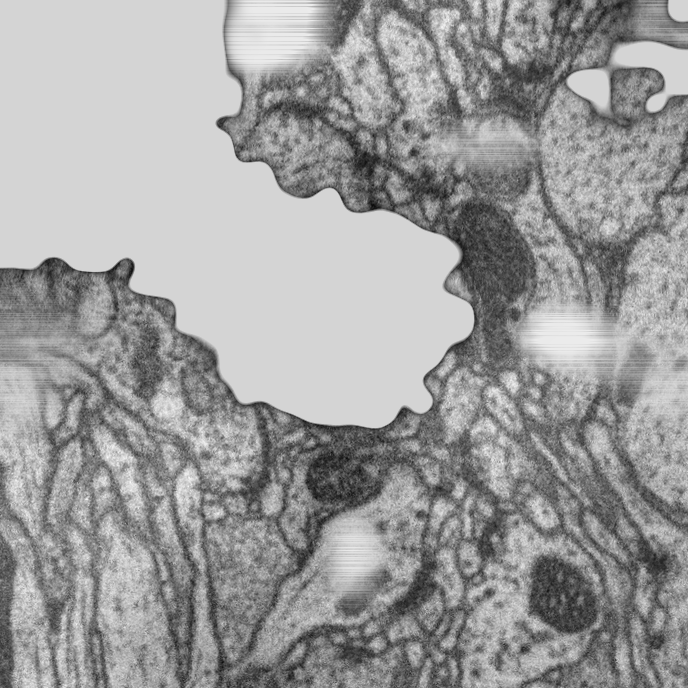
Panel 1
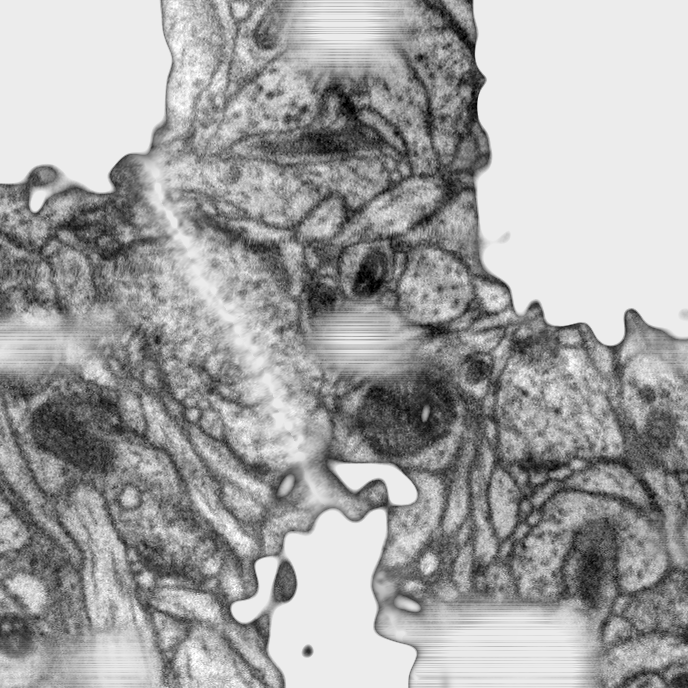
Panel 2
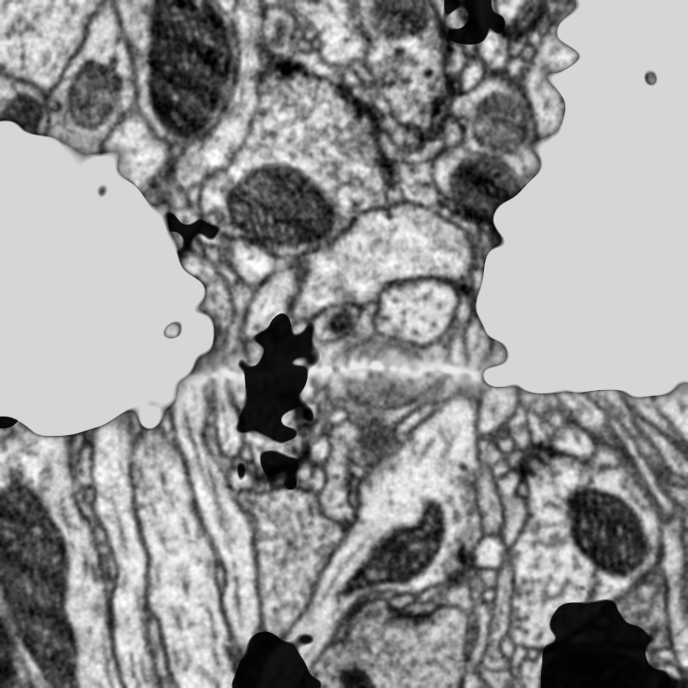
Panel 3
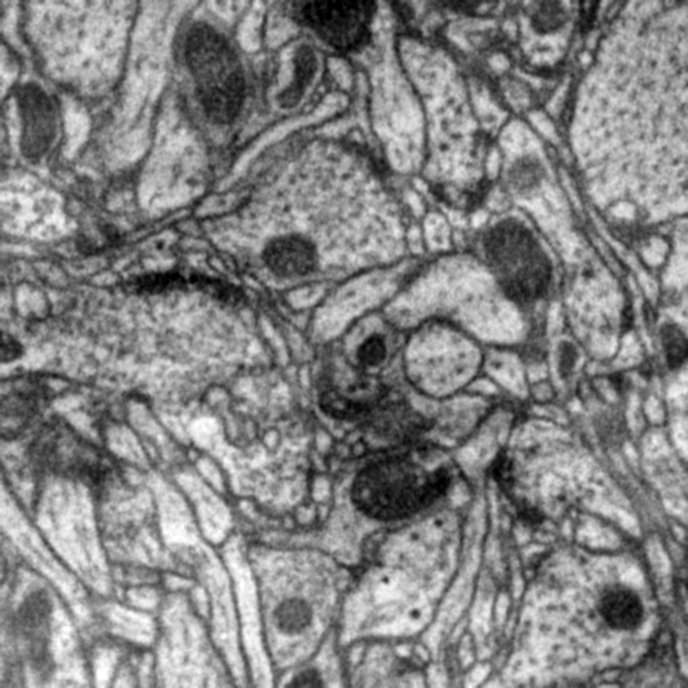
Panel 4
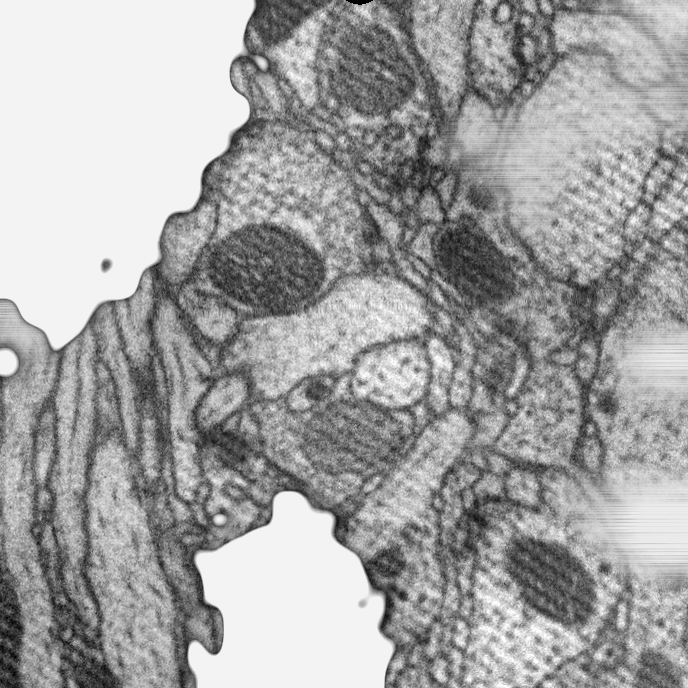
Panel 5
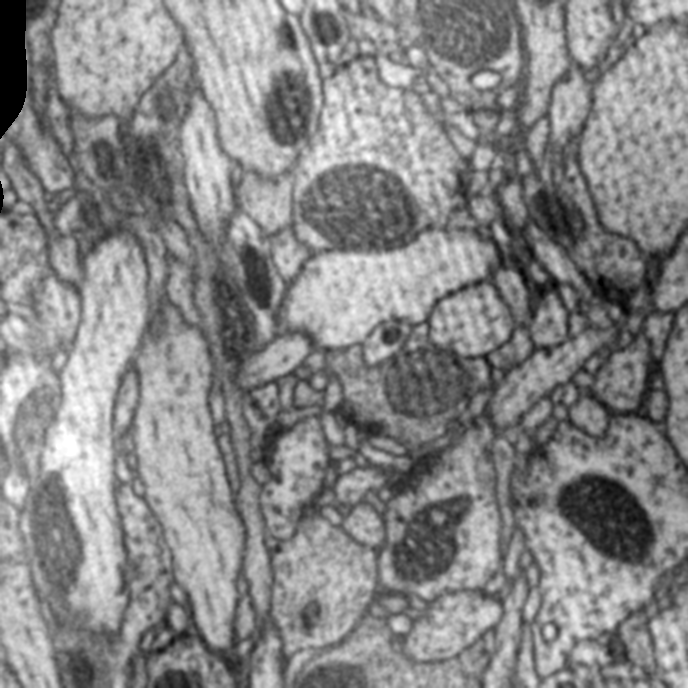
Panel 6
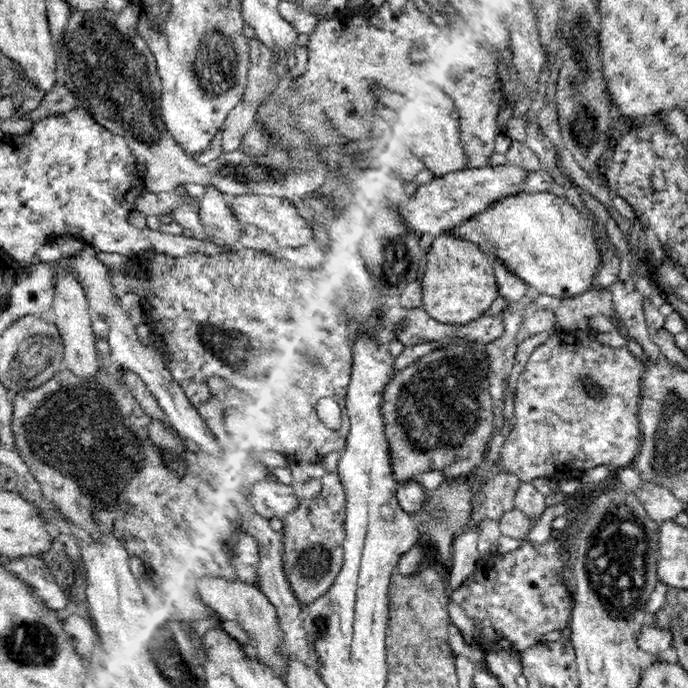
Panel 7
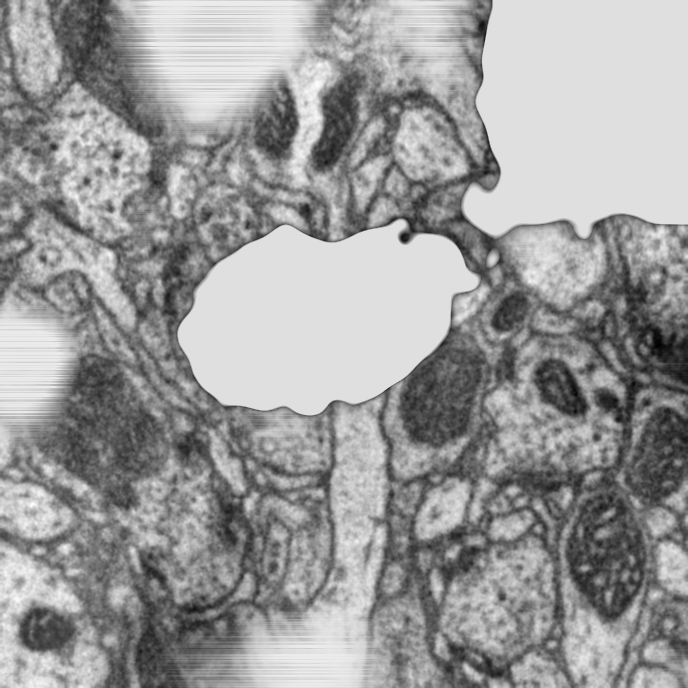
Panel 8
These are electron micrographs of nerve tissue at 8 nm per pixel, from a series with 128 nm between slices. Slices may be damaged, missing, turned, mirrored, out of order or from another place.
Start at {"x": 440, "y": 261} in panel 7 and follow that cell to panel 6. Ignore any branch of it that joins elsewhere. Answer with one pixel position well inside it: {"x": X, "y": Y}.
{"x": 476, "y": 321}

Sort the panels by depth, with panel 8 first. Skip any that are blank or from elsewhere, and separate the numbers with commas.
8, 7, 2, 4, 1, 3, 5, 6

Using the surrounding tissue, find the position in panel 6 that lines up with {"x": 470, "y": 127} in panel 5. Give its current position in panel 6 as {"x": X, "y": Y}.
{"x": 567, "y": 78}

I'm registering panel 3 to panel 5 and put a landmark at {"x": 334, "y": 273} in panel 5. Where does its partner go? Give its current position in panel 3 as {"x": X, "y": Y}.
{"x": 351, "y": 210}

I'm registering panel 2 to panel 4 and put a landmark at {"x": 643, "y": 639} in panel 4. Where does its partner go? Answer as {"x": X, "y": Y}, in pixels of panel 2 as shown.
{"x": 638, "y": 570}

